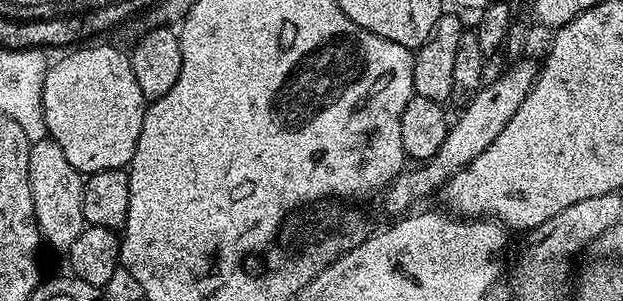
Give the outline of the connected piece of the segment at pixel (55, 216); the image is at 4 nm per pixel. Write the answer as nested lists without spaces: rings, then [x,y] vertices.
[[[46,137],[30,144],[27,167],[27,190],[33,197],[35,220],[39,234],[55,247],[69,249],[77,237],[81,237],[83,228],[83,184],[84,176],[73,165],[69,165],[61,145]]]

